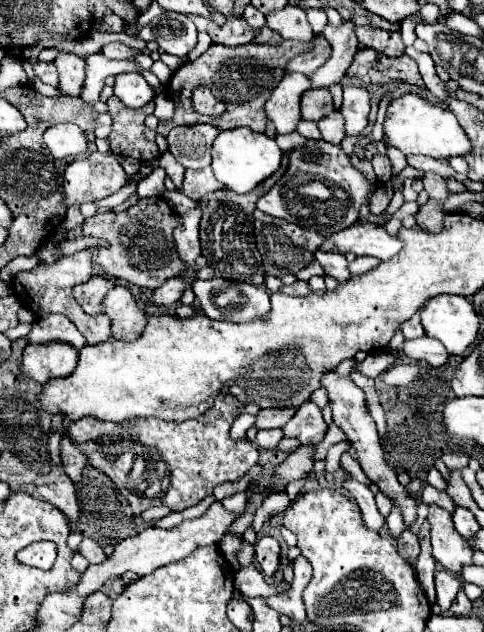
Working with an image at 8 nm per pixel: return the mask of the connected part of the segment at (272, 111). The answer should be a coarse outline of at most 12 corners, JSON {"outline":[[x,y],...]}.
{"outline":[[285,74],[265,102],[279,134],[301,120],[299,102],[309,80]]}

